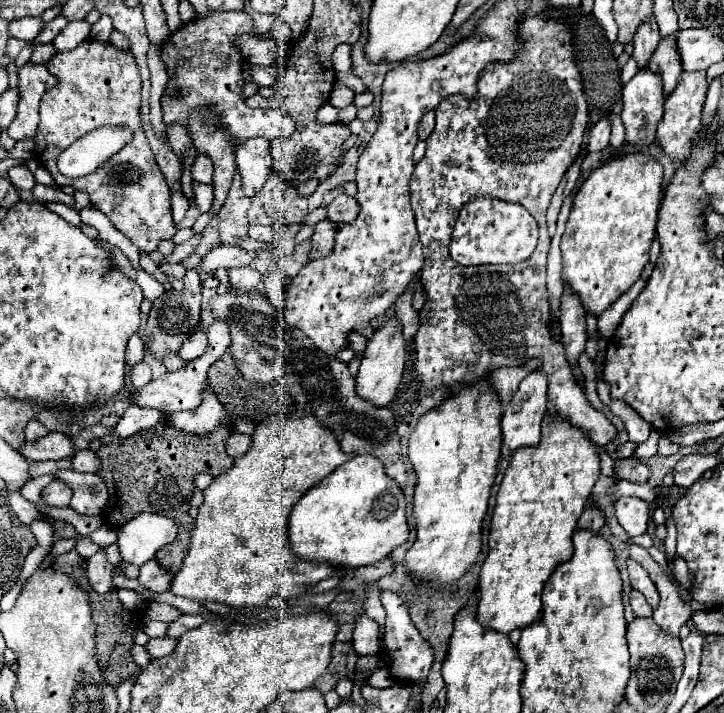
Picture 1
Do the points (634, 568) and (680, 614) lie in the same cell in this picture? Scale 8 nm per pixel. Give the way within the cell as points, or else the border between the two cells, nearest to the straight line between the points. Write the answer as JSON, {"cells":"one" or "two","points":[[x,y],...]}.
{"cells":"two","points":[[633,561],[641,564],[648,571],[652,582],[654,582],[658,589],[659,603],[657,603],[657,608],[653,609]]}

